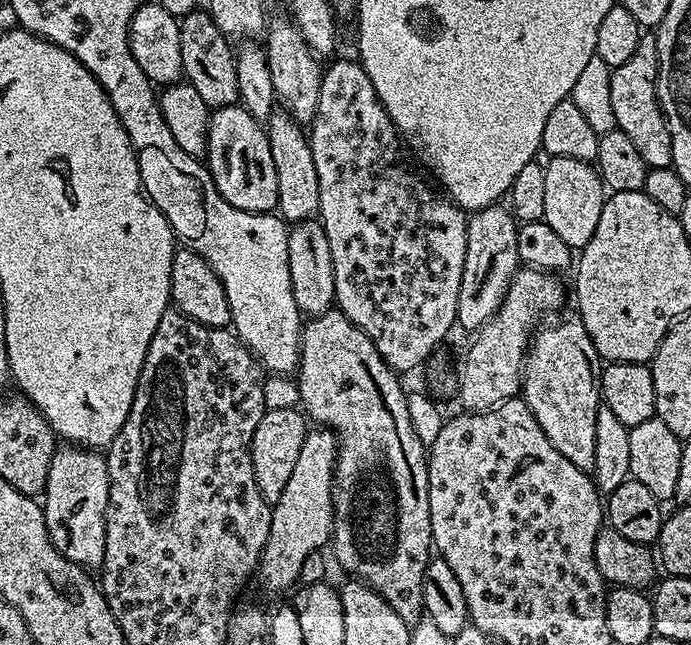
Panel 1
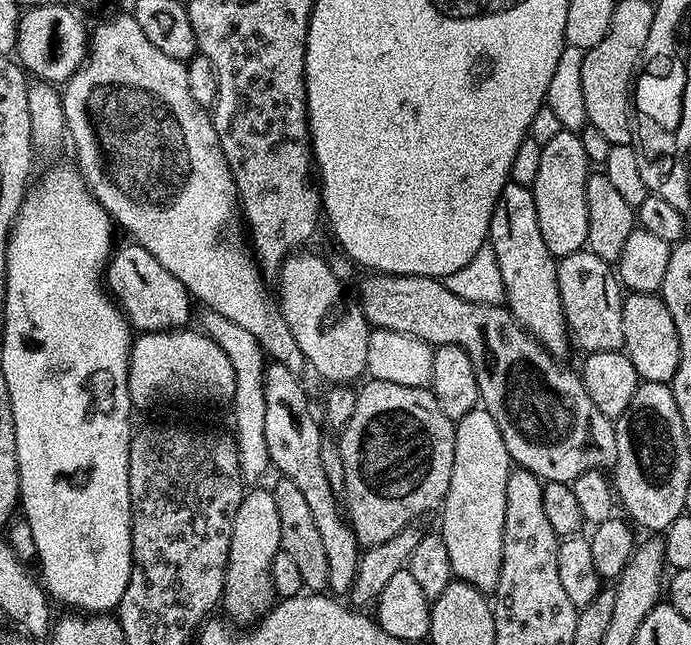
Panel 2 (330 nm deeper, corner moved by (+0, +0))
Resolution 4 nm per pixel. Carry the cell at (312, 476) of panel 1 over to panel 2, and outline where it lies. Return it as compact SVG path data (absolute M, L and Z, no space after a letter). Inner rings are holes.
M369 379L367 383L359 385L354 414L338 436L342 466L346 472L342 497L346 505L346 519L356 533L357 542L364 548L378 546L378 542L394 538L394 534L416 522L423 512L435 513L443 505L454 466L456 433L454 421L442 414L438 398L428 388L398 386L394 382L374 379Z

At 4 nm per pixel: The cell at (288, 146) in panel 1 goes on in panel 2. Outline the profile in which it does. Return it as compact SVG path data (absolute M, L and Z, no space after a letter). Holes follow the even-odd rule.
M368 274L364 281L360 284L360 297L358 303L364 312L364 317L368 319L372 328L381 328L382 330L394 330L398 334L406 334L413 336L419 340L433 346L441 344L453 344L462 350L466 350L466 354L470 358L470 362L474 366L474 378L478 378L478 390L480 391L480 404L490 414L490 418L494 418L494 422L498 422L498 430L502 430L502 442L506 442L506 450L510 454L513 465L516 468L524 468L527 472L532 472L542 482L550 484L571 484L577 480L583 472L595 472L597 470L608 470L615 465L616 462L616 429L613 421L606 418L606 414L602 414L602 410L598 410L598 406L594 406L594 402L590 402L590 394L586 394L586 386L581 382L579 375L575 371L572 372L557 357L553 356L543 344L534 339L525 328L512 317L507 307L496 304L479 304L476 300L463 300L459 291L448 287L443 279L435 276L389 276L387 274Z

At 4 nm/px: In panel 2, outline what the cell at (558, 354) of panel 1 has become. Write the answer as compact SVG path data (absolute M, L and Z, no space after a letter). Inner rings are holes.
M509 182L502 194L498 194L498 202L490 218L487 243L494 250L494 258L498 258L498 270L502 274L502 295L508 299L508 311L553 356L563 357L568 344L570 348L570 333L564 321L562 298L558 290L558 260L546 242L542 242L542 230L538 230L538 210L534 206L529 185Z

